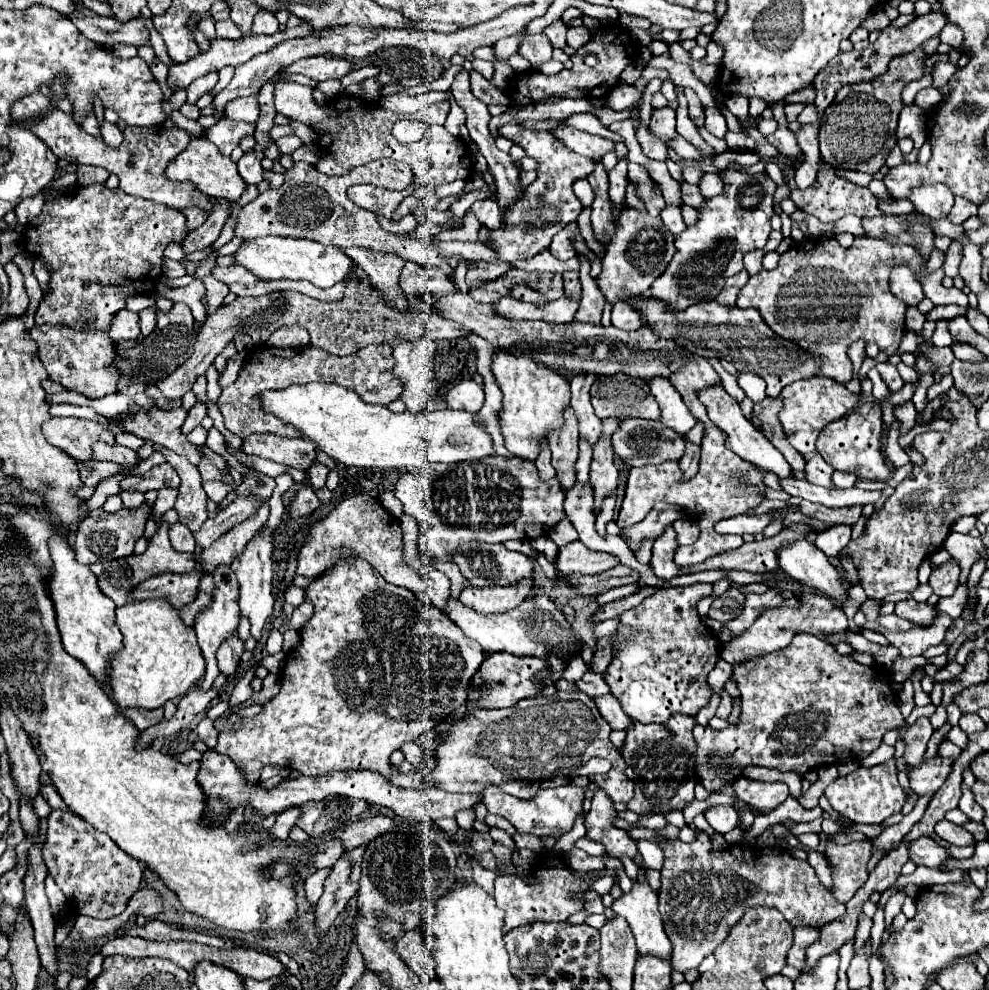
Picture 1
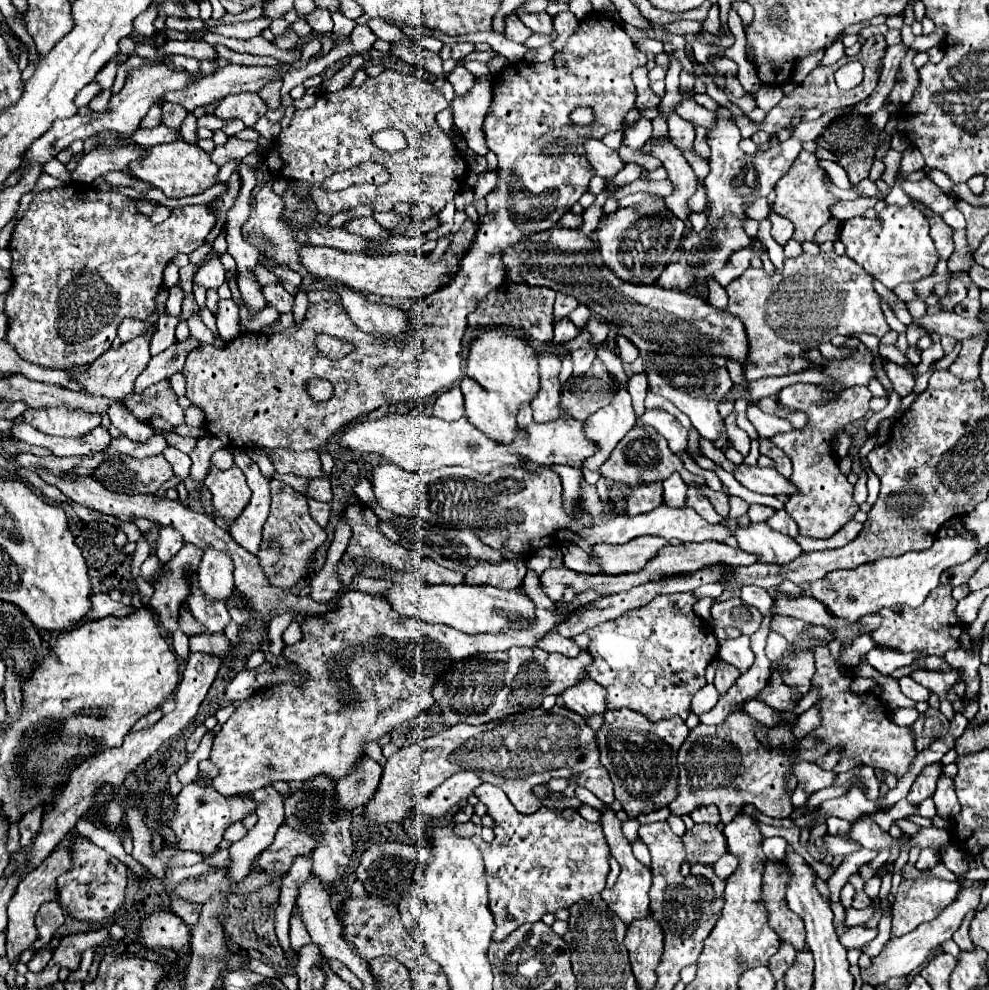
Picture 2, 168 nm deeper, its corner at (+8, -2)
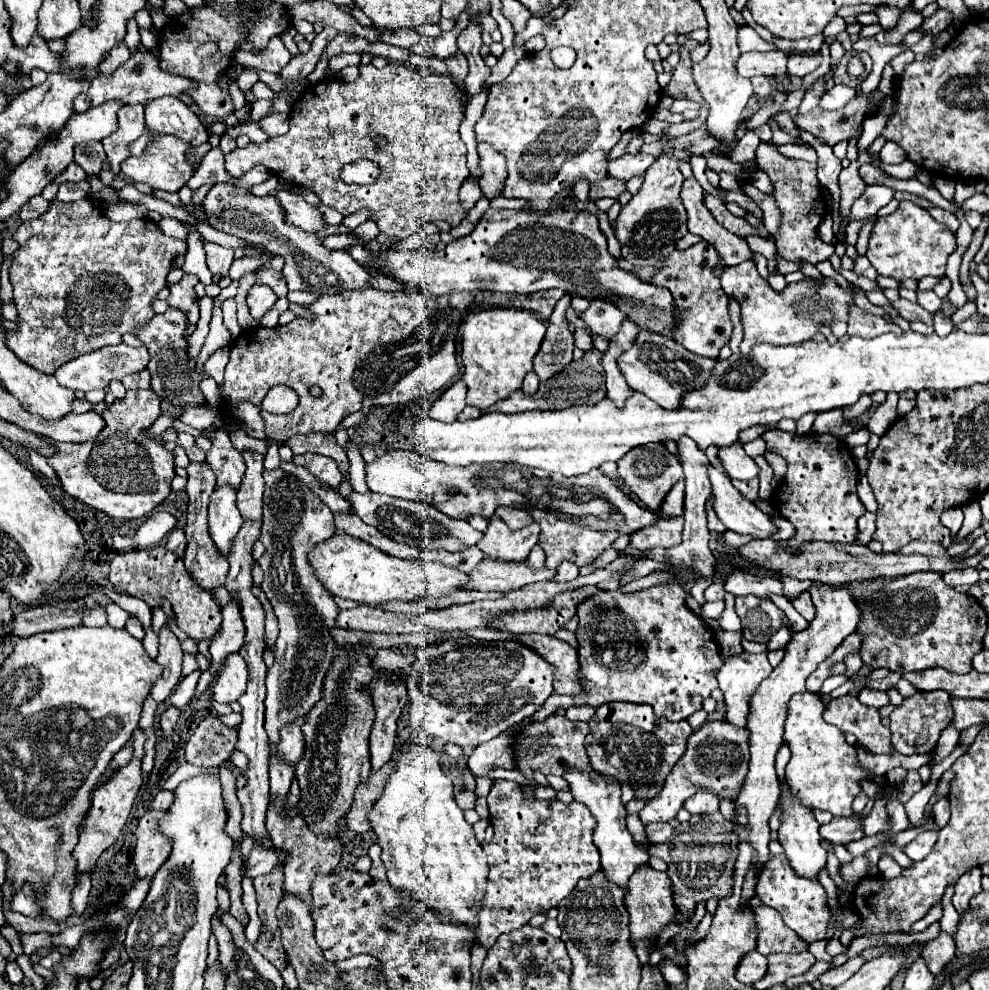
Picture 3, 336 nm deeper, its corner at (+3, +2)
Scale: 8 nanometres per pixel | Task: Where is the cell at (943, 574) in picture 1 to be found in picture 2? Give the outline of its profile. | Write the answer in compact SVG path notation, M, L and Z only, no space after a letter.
M938 585L934 591L930 591L930 595L926 597L926 601L920 607L900 605L896 609L888 607L888 609L880 611L882 623L870 637L876 647L894 649L900 653L914 651L914 653L918 653L918 659L928 657L928 655L944 657L946 651L960 647L960 635L964 631L964 623L954 613L956 603L958 601L952 597L952 587Z

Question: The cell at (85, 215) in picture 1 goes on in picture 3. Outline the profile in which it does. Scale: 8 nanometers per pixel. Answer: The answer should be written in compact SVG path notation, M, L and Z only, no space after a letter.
M91 197L71 203L53 199L49 211L33 221L21 223L13 239L19 243L19 249L9 269L9 281L17 305L17 329L5 333L5 343L17 359L45 375L53 375L59 365L89 351L121 343L123 333L133 333L137 325L151 321L155 315L151 305L157 293L167 287L165 279L173 269L173 259L187 253L183 239L167 237L151 219L115 223Z

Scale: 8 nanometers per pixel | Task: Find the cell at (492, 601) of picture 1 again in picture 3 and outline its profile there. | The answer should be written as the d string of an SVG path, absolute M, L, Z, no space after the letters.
M499 517L489 519L489 527L485 537L477 543L477 547L489 555L491 559L509 561L509 563L525 563L529 551L537 543L539 527L533 523L525 529L511 531Z

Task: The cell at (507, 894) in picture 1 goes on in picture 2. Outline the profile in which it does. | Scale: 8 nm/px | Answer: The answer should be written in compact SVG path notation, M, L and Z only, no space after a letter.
M488 783L476 787L474 795L488 807L488 815L496 821L496 837L484 851L490 895L488 909L496 923L494 941L504 941L520 925L536 923L544 913L570 907L580 897L600 893L606 887L610 865L600 823L582 819L576 809L552 811L542 807L532 815L522 815L502 789Z

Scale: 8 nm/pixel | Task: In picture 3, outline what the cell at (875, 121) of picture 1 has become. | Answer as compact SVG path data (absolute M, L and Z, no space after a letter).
M863 165L861 169L861 179L865 183L877 183L877 181L891 181L889 175L885 175L881 169L875 169L873 165Z

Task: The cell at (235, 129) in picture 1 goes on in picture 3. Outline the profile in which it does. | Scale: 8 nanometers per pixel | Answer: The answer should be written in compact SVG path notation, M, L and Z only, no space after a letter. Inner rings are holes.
M389 63L385 69L375 69L373 65L363 65L359 79L353 83L329 79L309 85L297 103L293 103L289 131L285 135L271 137L265 143L249 143L243 149L233 149L225 155L225 171L231 177L239 177L253 165L263 165L267 171L287 183L311 187L319 195L321 203L343 215L349 215L361 207L369 207L373 211L373 219L381 225L381 233L377 237L381 247L389 247L393 239L401 241L417 233L427 221L441 219L455 227L465 217L465 211L457 203L457 191L469 177L465 165L465 143L457 131L459 123L463 121L463 105L455 93L457 85L451 81L451 77L431 73L427 67ZM357 159L371 159L379 165L385 165L385 171L371 185L347 185L339 179L339 171L345 163Z

